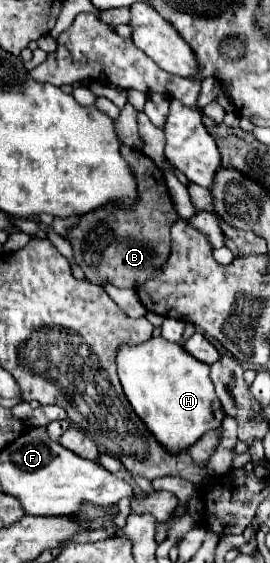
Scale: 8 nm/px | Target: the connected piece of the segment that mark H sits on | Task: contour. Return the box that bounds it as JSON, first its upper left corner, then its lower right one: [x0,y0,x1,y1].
[116,338,224,454]

